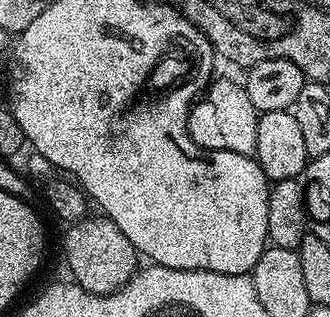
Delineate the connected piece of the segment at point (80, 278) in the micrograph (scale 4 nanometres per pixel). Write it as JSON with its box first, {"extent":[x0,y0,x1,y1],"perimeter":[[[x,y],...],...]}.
{"extent":[65,217,139,295],"perimeter":[[[86,217],[78,223],[68,224],[65,230],[65,263],[69,266],[72,282],[84,291],[96,295],[110,295],[129,282],[139,270],[139,256],[136,249],[123,237],[123,229],[115,221],[104,217]]]}

